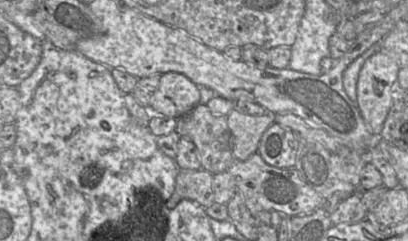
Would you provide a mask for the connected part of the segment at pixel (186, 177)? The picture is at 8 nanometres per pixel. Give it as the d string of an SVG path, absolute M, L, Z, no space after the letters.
M181 170L179 171L175 191L167 202L168 208L174 208L183 199L197 202L204 208L215 203L212 189L213 175L206 170Z

